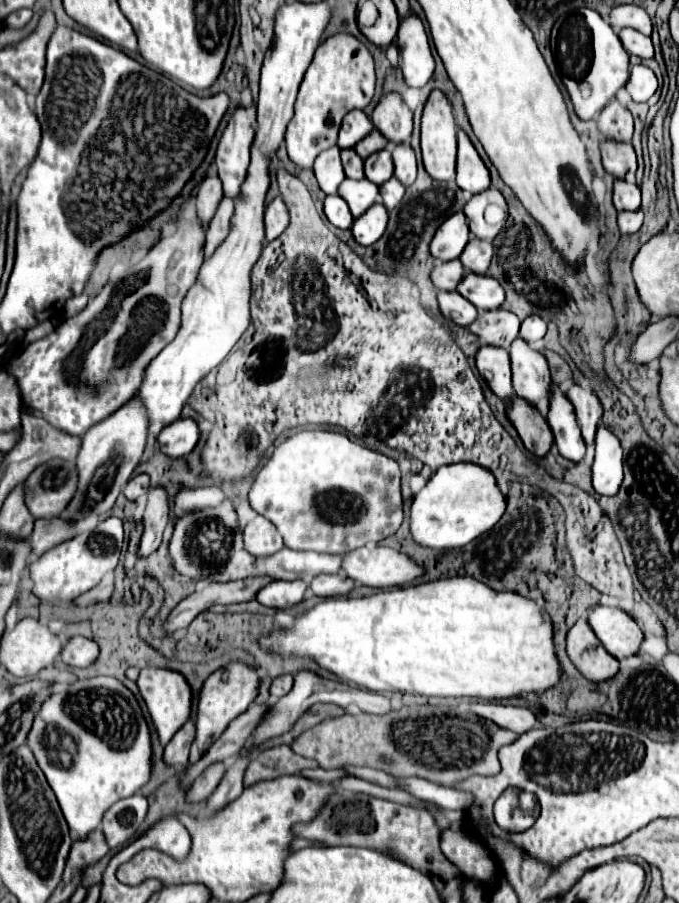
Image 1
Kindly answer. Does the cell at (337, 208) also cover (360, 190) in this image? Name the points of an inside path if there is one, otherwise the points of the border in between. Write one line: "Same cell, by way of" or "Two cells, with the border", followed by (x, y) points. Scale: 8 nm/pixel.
Two cells, with the border (338, 194), (347, 202), (347, 205), (349, 206), (349, 209), (351, 210), (354, 219)

